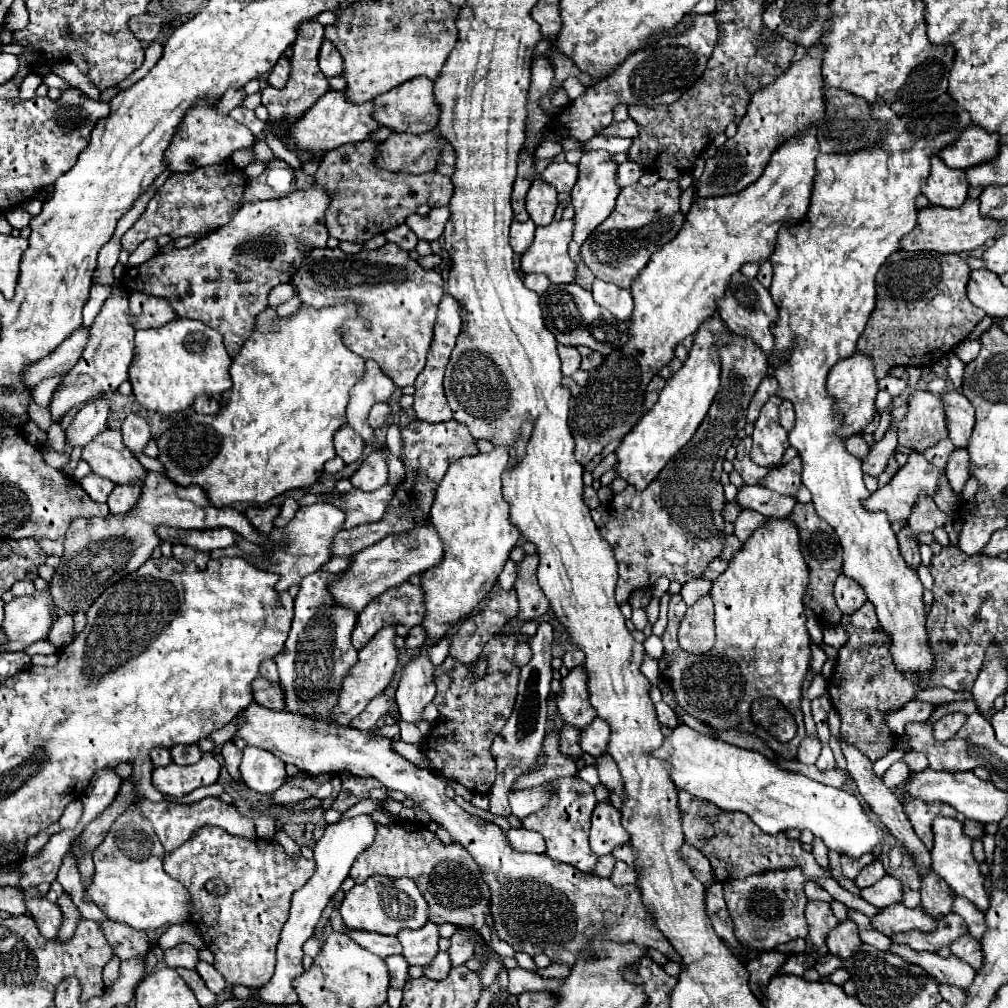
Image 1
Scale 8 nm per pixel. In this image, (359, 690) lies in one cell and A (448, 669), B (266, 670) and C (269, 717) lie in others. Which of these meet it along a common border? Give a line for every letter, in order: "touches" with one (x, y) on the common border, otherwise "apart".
A: apart
B: apart
C: touches (338, 723)

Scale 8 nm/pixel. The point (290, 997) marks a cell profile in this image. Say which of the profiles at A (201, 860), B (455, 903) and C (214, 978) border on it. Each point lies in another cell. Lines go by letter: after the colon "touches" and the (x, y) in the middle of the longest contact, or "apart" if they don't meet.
A: touches (285, 923)
B: touches (363, 850)
C: apart

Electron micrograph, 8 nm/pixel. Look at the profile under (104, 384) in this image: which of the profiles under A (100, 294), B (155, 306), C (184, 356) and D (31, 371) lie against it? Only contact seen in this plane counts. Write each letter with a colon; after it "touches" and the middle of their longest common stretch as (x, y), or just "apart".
A: touches (103, 306)
B: touches (130, 311)
C: touches (133, 354)
D: touches (81, 354)

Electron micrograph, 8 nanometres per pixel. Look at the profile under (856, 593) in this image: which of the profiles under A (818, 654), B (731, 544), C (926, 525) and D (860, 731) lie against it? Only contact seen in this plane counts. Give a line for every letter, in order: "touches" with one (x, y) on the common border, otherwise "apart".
A: apart
B: apart
C: apart
D: touches (855, 610)

